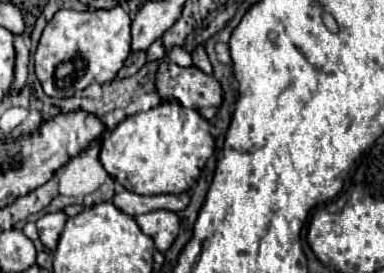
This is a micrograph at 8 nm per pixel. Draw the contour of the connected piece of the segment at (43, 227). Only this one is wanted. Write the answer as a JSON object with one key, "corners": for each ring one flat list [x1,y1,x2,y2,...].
{"corners":[[55,211,55,213,47,213,41,219,37,219,37,231,39,231,39,239,47,249,55,249,57,241,61,237,61,231,65,227,67,215,63,211]]}

